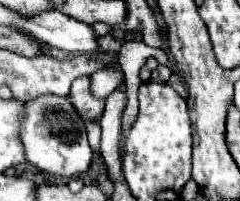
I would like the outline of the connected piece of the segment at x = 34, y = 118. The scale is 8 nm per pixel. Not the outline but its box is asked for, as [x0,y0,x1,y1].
[19,94,93,178]

